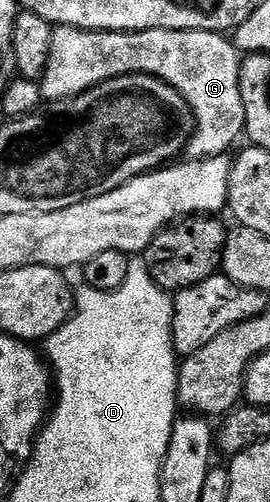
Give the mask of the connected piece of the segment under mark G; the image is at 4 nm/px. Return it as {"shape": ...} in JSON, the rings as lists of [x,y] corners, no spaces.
{"shape":[[[61,26],[53,29],[50,38],[50,50],[47,54],[46,68],[40,77],[40,87],[43,97],[47,101],[52,100],[69,100],[79,96],[81,92],[94,88],[100,82],[111,80],[117,76],[131,76],[134,72],[143,72],[146,76],[154,76],[164,81],[168,85],[177,90],[178,93],[186,100],[186,105],[191,111],[191,117],[194,123],[192,135],[187,141],[186,154],[189,159],[210,159],[214,156],[220,156],[228,152],[228,148],[240,137],[243,137],[246,127],[246,119],[244,118],[243,99],[240,98],[239,92],[239,66],[241,64],[241,53],[225,35],[217,32],[202,31],[172,31],[172,30],[148,30],[144,32],[86,32],[82,28],[64,28]]]}

